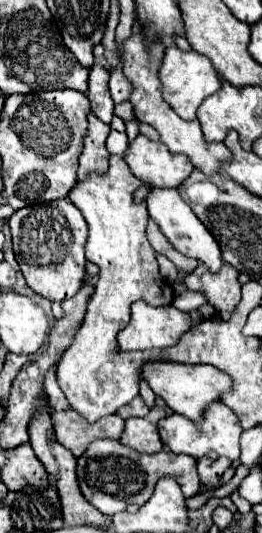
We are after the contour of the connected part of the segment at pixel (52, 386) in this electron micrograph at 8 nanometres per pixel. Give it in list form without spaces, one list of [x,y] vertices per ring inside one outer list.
[[[58,362],[50,368],[44,382],[45,391],[49,396],[50,405],[53,411],[67,410],[67,408],[70,408],[70,405],[56,379],[57,366]]]

